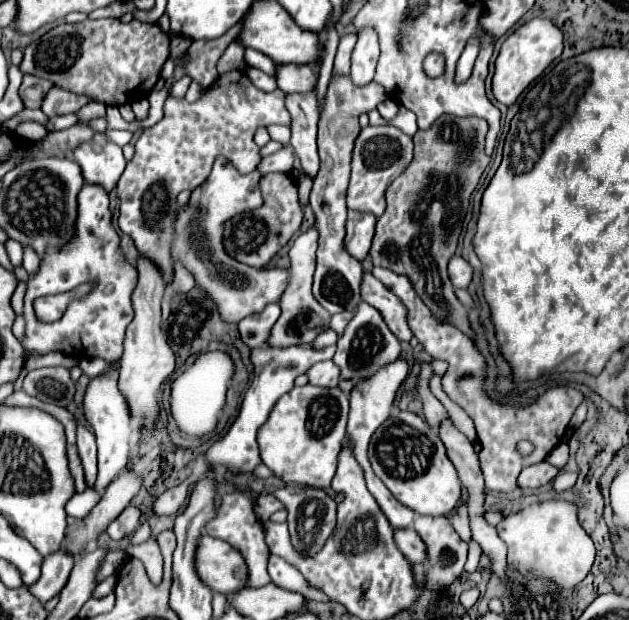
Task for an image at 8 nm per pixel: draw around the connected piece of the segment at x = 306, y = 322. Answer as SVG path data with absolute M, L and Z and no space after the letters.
M310 228L308 232L300 234L294 240L294 246L290 248L290 284L284 290L282 298L280 298L280 308L282 314L276 320L276 324L270 330L270 338L266 342L266 346L270 348L288 348L288 346L300 346L300 344L312 344L316 334L324 332L328 328L330 322L330 314L316 302L316 298L312 296L312 276L314 276L314 264L316 264L316 228Z

